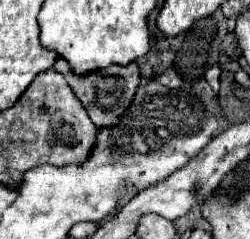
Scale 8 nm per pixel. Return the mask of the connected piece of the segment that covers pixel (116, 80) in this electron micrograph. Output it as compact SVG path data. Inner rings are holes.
M57 59L53 69L65 75L65 79L73 87L75 95L83 101L85 111L89 111L89 117L97 127L113 127L119 121L119 117L125 113L125 109L129 107L135 95L135 89L139 87L139 65L137 63L129 63L129 67L111 65L103 71L91 71L91 75L81 75L81 77L71 71L71 65L65 59ZM105 73L111 73L111 75L105 75Z

